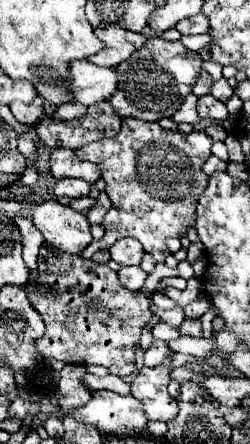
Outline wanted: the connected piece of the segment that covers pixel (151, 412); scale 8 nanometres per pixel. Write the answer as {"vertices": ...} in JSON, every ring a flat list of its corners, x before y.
{"vertices":[[158,365,154,369,142,367,132,381,132,395,142,403,148,421,170,421,178,415,176,399,170,397,166,385,170,381,170,365]]}

